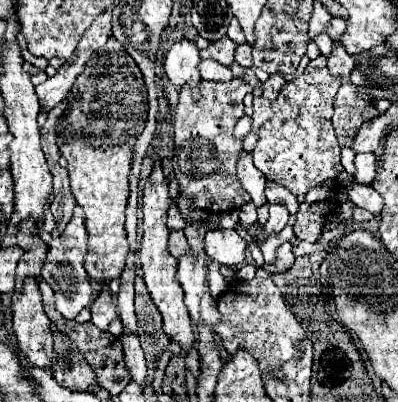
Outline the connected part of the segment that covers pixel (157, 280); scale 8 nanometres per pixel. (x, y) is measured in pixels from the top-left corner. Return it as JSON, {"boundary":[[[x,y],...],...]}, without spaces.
{"boundary":[[[156,161],[152,175],[150,175],[150,179],[144,185],[144,205],[142,205],[144,237],[142,237],[142,247],[140,247],[142,273],[144,273],[144,281],[146,281],[148,293],[150,293],[154,305],[158,307],[158,311],[162,315],[162,329],[164,329],[164,333],[172,341],[176,341],[182,349],[188,351],[194,345],[194,331],[192,331],[188,309],[184,305],[184,291],[182,291],[182,285],[180,285],[180,281],[176,277],[178,261],[168,251],[168,227],[166,227],[168,205],[170,205],[168,183],[166,183],[166,177],[162,173],[160,161]]]}

